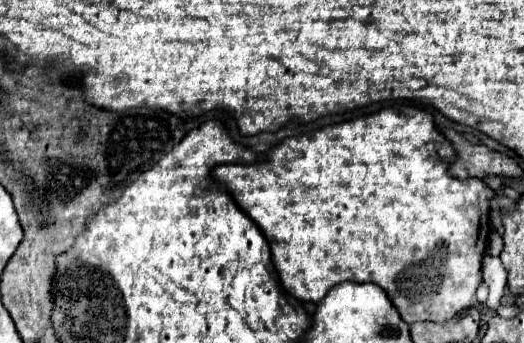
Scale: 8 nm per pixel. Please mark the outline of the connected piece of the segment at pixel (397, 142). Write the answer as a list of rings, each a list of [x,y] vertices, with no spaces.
[[[389,107],[373,115],[357,117],[347,123],[337,123],[323,127],[315,131],[313,135],[301,135],[301,137],[289,137],[283,143],[279,143],[269,155],[267,161],[255,163],[255,165],[221,165],[213,171],[213,175],[225,183],[237,205],[259,225],[265,239],[269,241],[273,249],[273,265],[277,269],[277,275],[281,279],[281,285],[287,293],[301,301],[313,301],[319,303],[331,287],[345,283],[345,281],[357,281],[357,283],[375,283],[383,287],[389,295],[389,299],[395,303],[399,315],[405,323],[415,321],[435,321],[445,323],[447,319],[453,319],[457,313],[461,313],[467,307],[473,307],[475,291],[481,283],[481,259],[487,245],[487,223],[489,223],[489,201],[495,197],[495,191],[489,189],[479,179],[467,179],[461,181],[449,173],[449,165],[455,161],[455,149],[447,141],[447,137],[435,127],[435,119],[431,113],[419,109],[419,107],[407,107],[401,109]]]

